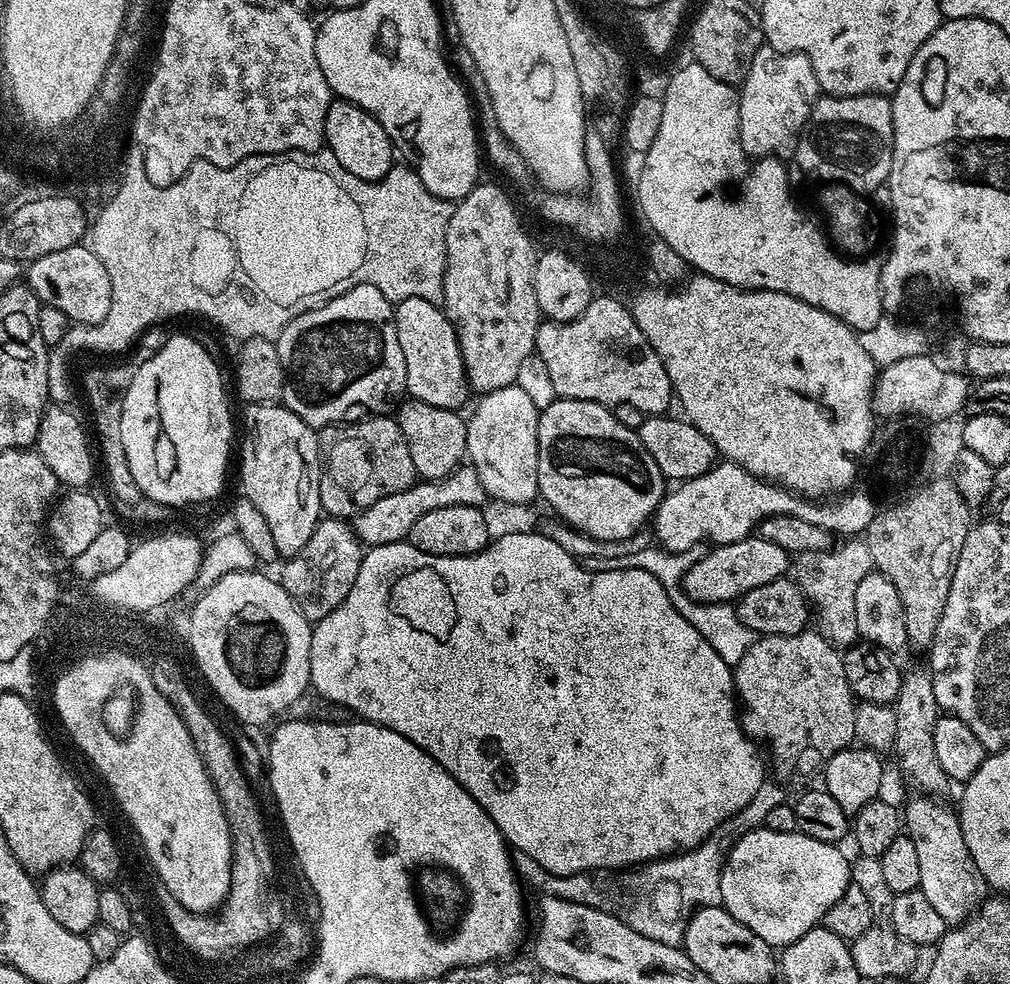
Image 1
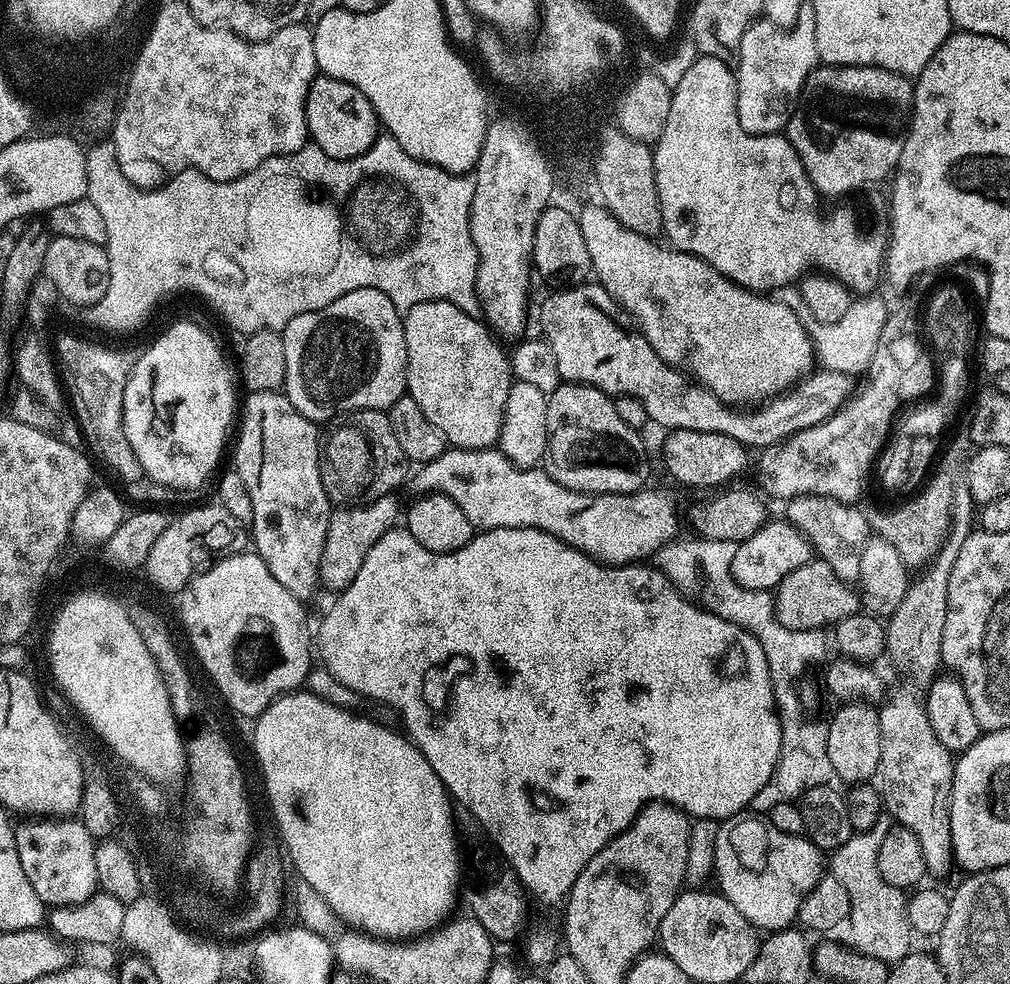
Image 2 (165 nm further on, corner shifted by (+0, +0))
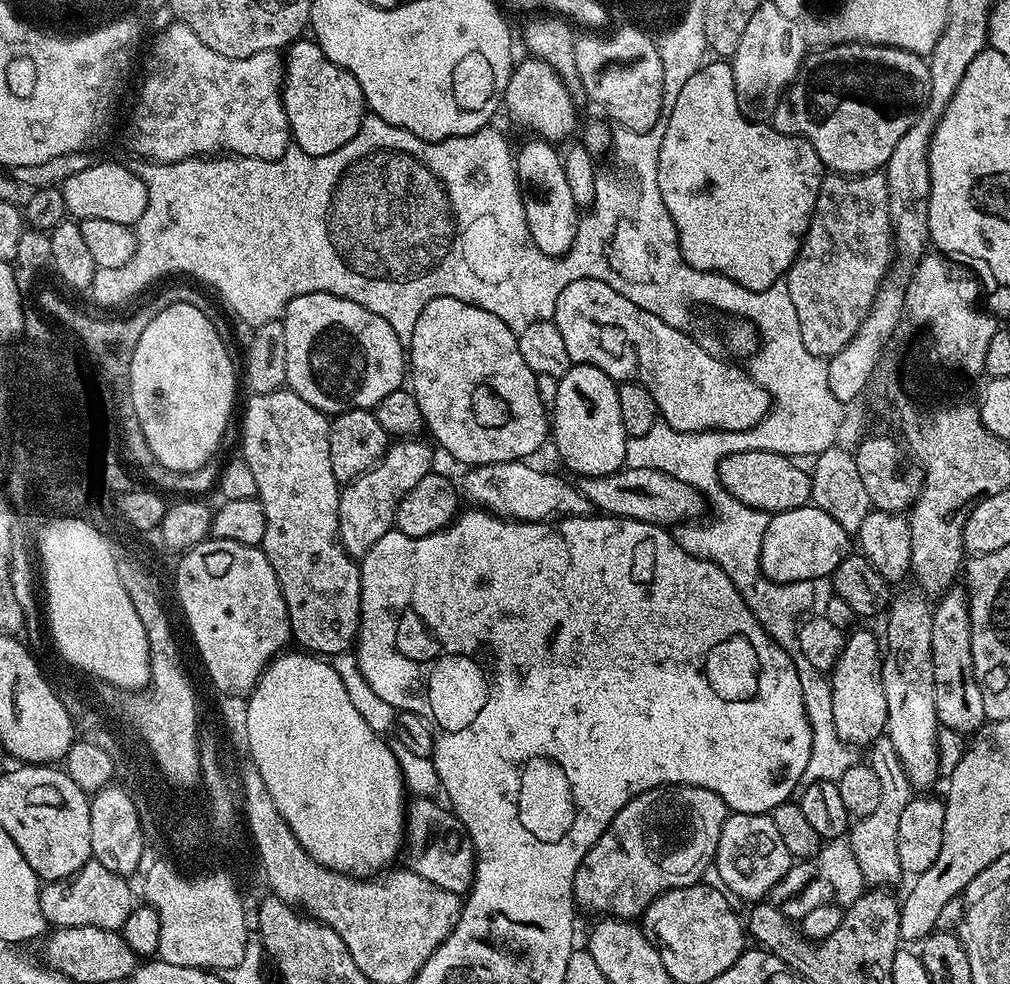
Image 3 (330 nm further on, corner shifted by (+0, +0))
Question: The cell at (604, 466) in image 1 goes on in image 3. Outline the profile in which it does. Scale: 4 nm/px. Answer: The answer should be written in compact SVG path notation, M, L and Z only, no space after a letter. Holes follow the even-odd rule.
M573 364L572 369L565 376L561 376L557 382L558 394L554 398L554 402L550 405L550 436L556 440L556 452L564 459L564 464L572 472L577 472L577 477L585 476L605 476L611 472L619 472L626 464L626 446L629 442L629 436L622 426L621 407L619 406L619 390L617 381L609 378L602 370L598 370L598 366L590 366L589 364Z

